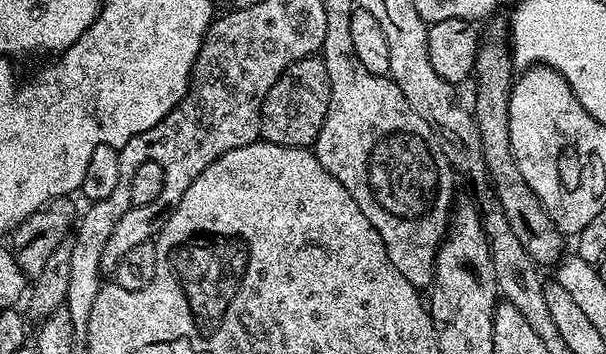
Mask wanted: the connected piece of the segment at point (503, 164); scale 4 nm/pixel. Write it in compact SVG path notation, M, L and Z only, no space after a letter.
M497 19L487 22L488 30L482 33L480 50L476 56L476 71L474 78L478 87L478 104L472 116L476 119L478 135L483 145L483 158L486 159L489 184L499 199L499 205L506 215L506 223L510 223L510 231L518 235L518 243L527 245L528 254L533 262L541 266L551 266L565 256L565 234L550 219L546 207L542 207L542 199L530 191L530 183L522 179L522 171L518 171L518 163L514 159L514 151L510 147L510 95L514 84L514 66L510 48L510 29Z

